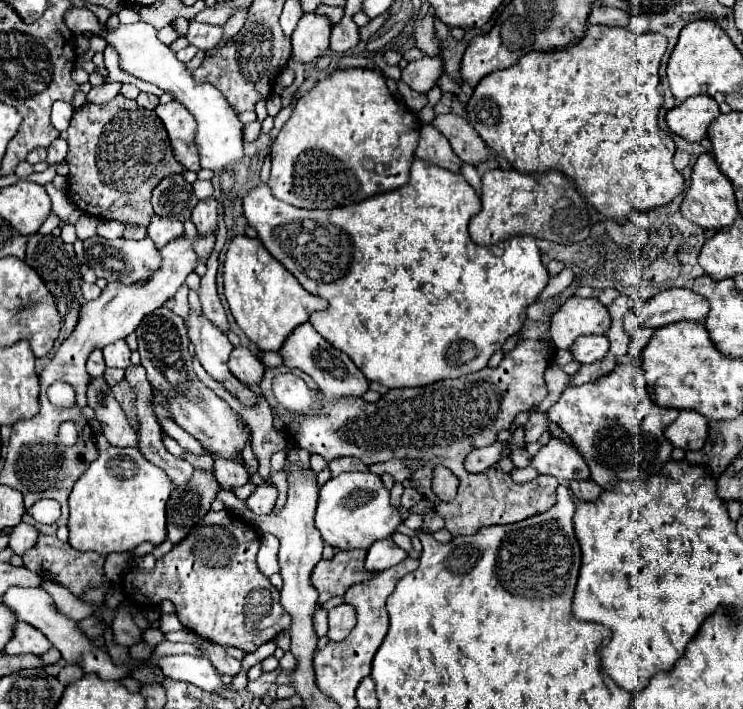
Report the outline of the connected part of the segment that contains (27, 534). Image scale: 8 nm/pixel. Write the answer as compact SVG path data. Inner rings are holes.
M20 523L10 531L10 541L8 547L16 553L16 555L24 555L38 539L38 531L32 525Z

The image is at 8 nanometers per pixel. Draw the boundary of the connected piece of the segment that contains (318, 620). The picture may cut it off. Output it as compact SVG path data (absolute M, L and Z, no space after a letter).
M318 607L318 611L316 611L316 615L314 615L314 629L316 629L316 635L318 637L322 637L322 635L326 635L326 631L328 631L328 621L326 621L326 609L324 607Z

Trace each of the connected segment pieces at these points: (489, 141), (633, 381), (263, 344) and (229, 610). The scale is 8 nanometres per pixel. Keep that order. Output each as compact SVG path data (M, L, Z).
M588 25L588 31L584 35L584 39L568 49L562 51L532 51L530 55L522 57L516 65L508 67L508 69L500 69L500 71L492 71L490 75L486 75L476 87L474 93L470 97L470 101L466 103L466 115L470 125L476 129L476 133L484 139L484 143L498 155L508 159L516 171L520 173L548 173L548 171L560 171L566 177L574 179L574 183L578 185L580 193L586 197L586 201L598 209L598 213L604 219L616 219L616 221L628 221L632 211L648 211L660 205L670 203L682 189L684 189L684 177L674 169L672 165L672 157L674 157L674 139L664 133L658 127L658 111L662 107L662 93L658 91L658 67L662 61L662 55L666 53L666 37L660 33L632 33L630 29L622 29L622 27L608 27L608 25Z
M618 365L610 375L594 383L564 389L548 413L550 421L568 433L584 455L590 477L602 489L610 489L612 481L644 481L670 459L672 445L664 437L664 427L678 417L678 411L652 403L638 365Z
M236 235L230 241L224 261L224 295L238 327L260 351L278 351L294 327L308 321L310 313L328 307L326 299L306 293L298 279L276 263L260 239L246 235Z
M208 511L208 515L190 531L182 543L176 543L172 551L156 561L154 569L143 571L135 567L123 578L124 592L137 605L158 605L170 599L176 605L176 615L184 629L200 635L202 639L214 641L224 647L238 647L246 653L258 649L258 645L274 639L280 631L290 627L290 615L280 605L280 593L272 587L266 575L256 565L256 553L260 549L260 533L250 527L242 517L230 511Z

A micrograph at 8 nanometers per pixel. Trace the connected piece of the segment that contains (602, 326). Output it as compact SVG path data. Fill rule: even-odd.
M570 297L552 317L550 335L558 349L568 349L580 335L602 335L612 319L608 309L596 297Z

